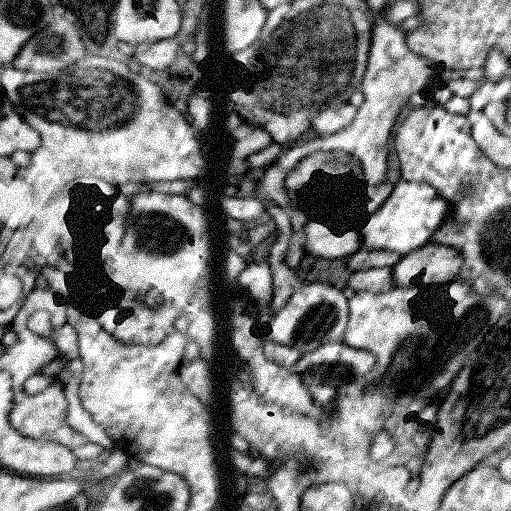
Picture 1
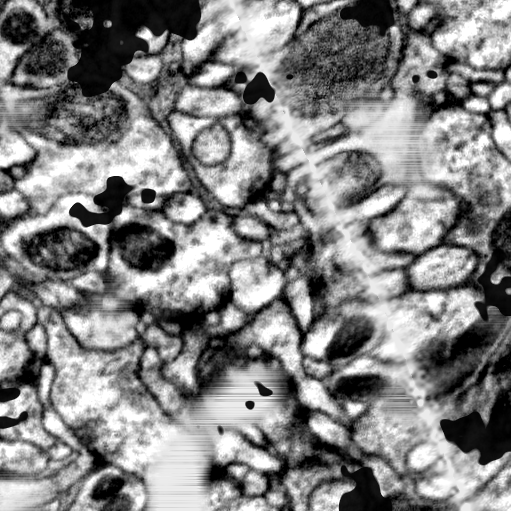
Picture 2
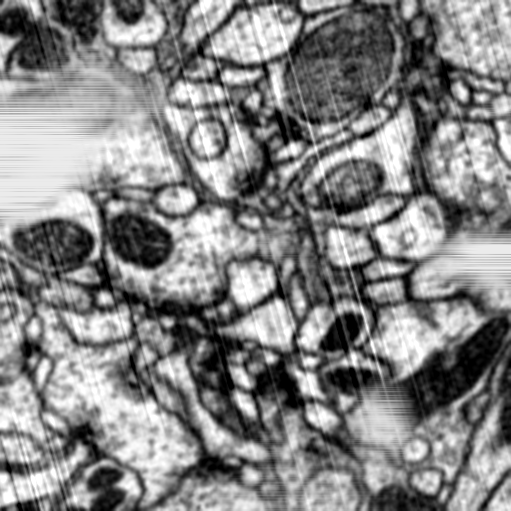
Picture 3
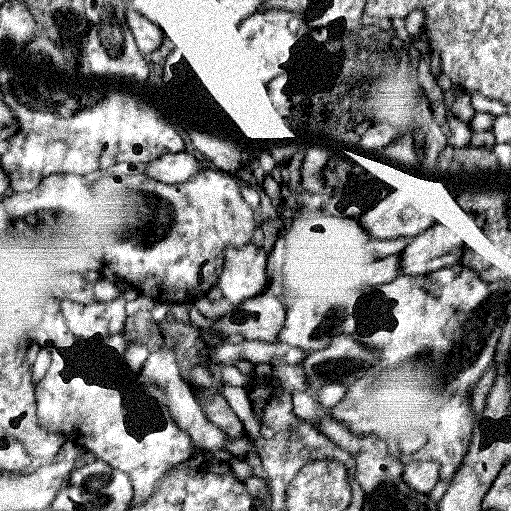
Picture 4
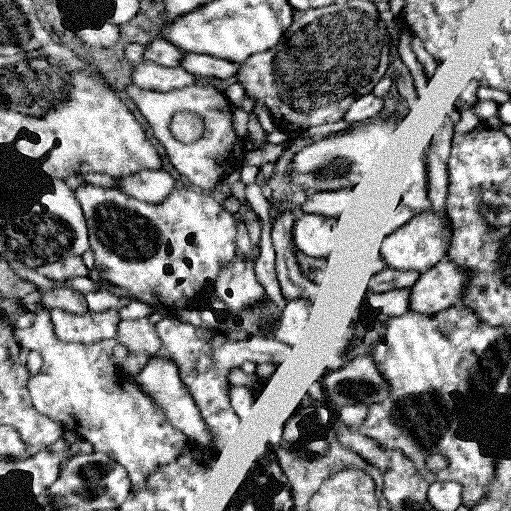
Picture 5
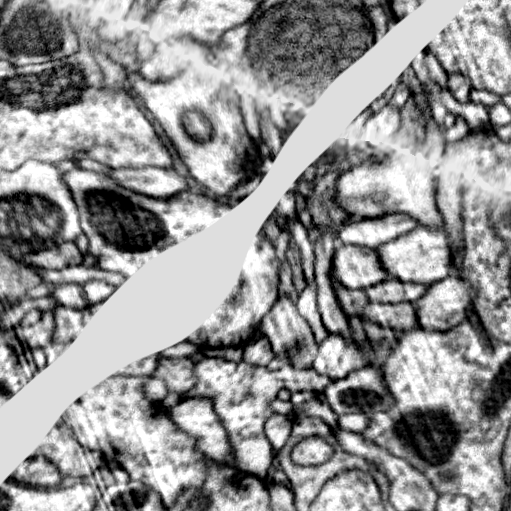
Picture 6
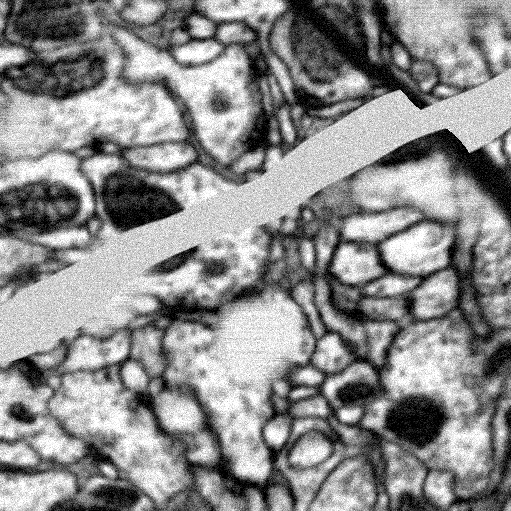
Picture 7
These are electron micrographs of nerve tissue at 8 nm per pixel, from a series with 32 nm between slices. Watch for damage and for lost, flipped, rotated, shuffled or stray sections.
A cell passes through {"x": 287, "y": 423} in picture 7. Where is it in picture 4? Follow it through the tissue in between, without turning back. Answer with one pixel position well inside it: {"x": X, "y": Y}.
{"x": 239, "y": 400}

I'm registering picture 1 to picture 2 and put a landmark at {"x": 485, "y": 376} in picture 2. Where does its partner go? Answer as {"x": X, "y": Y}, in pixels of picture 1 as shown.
{"x": 460, "y": 376}

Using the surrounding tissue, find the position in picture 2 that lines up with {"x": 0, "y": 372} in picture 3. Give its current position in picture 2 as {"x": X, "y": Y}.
{"x": 4, "y": 380}

